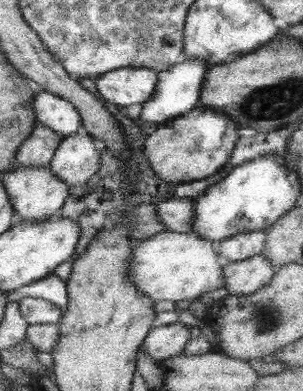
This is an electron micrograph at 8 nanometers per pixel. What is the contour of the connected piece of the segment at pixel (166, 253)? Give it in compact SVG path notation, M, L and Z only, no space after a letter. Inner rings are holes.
M163 230L137 243L132 247L127 276L153 302L198 300L203 292L221 288L221 284L224 284L223 264L213 248L213 242L193 232L181 234Z

